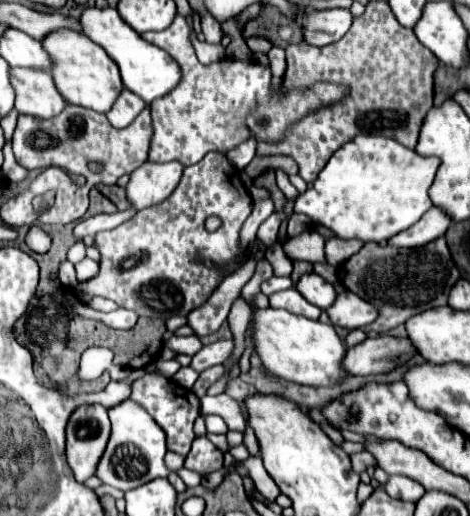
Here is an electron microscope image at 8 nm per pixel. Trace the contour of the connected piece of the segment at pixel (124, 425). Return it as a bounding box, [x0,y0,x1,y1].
[95,399,169,491]

